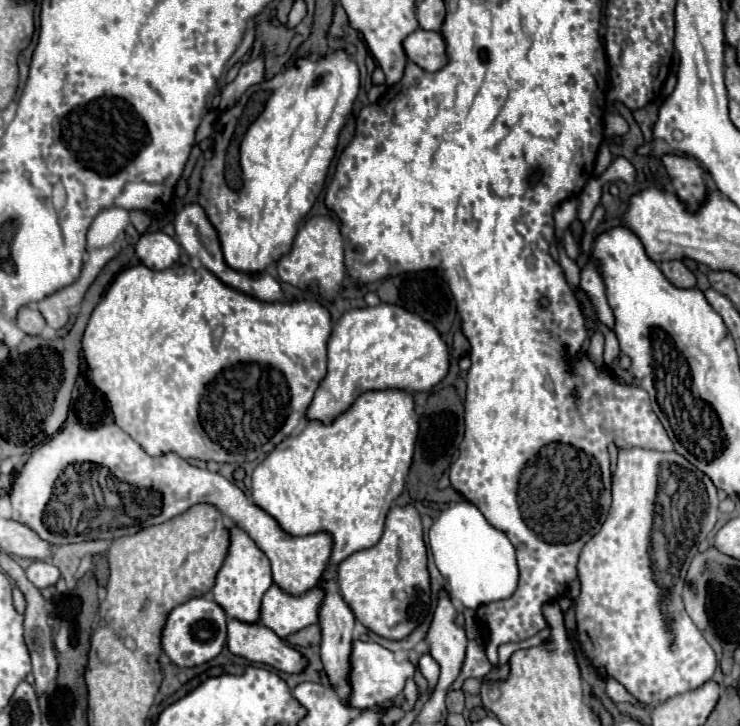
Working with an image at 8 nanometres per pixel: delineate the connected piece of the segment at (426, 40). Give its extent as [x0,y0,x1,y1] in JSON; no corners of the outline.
[403,29,447,71]

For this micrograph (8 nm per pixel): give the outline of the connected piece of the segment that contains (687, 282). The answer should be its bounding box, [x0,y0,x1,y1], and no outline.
[661,261,695,287]

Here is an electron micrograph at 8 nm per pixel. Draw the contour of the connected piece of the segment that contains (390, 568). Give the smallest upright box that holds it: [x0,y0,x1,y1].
[337,505,431,639]

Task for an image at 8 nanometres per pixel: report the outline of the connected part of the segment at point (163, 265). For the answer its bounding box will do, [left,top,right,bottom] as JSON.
[135,231,179,269]

